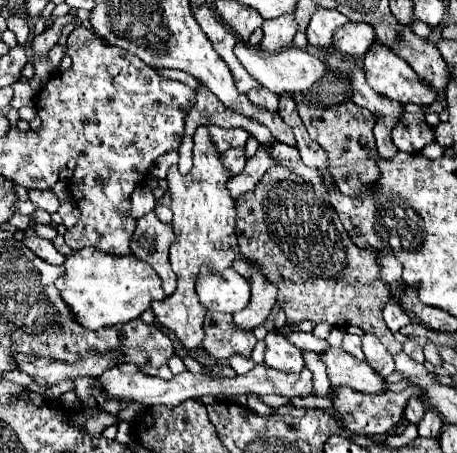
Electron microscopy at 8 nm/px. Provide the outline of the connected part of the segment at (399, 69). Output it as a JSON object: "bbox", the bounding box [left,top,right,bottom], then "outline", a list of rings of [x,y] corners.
{"bbox":[365,46,439,104],"outline":[[[371,46],[365,54],[365,76],[367,84],[385,98],[401,104],[433,104],[439,92],[423,82],[415,70],[409,70],[407,62],[401,62],[397,54],[381,50],[381,46]]]}

